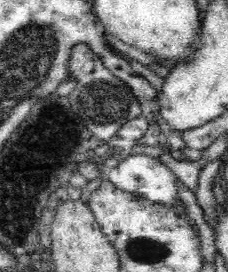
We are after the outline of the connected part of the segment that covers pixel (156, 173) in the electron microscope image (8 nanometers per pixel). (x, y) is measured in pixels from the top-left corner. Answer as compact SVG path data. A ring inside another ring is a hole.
M130 155L109 169L107 176L117 189L139 193L149 201L175 205L179 199L176 175L155 157Z

